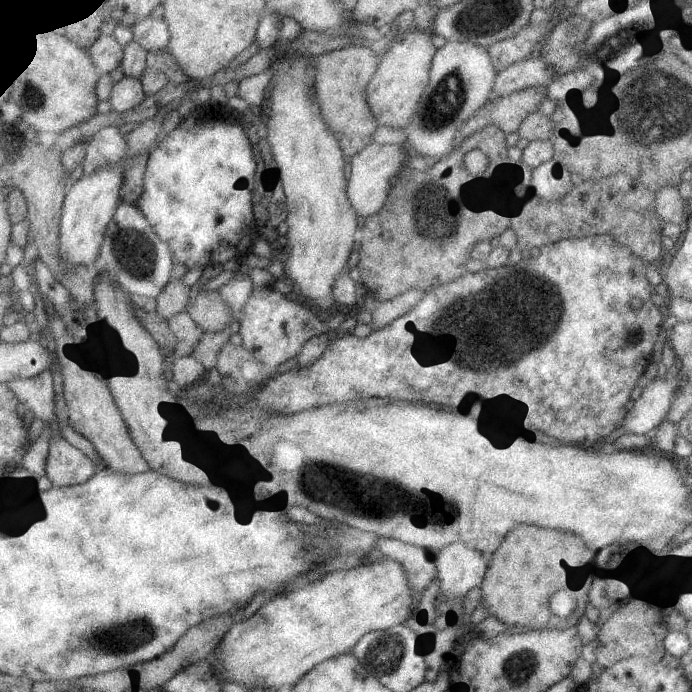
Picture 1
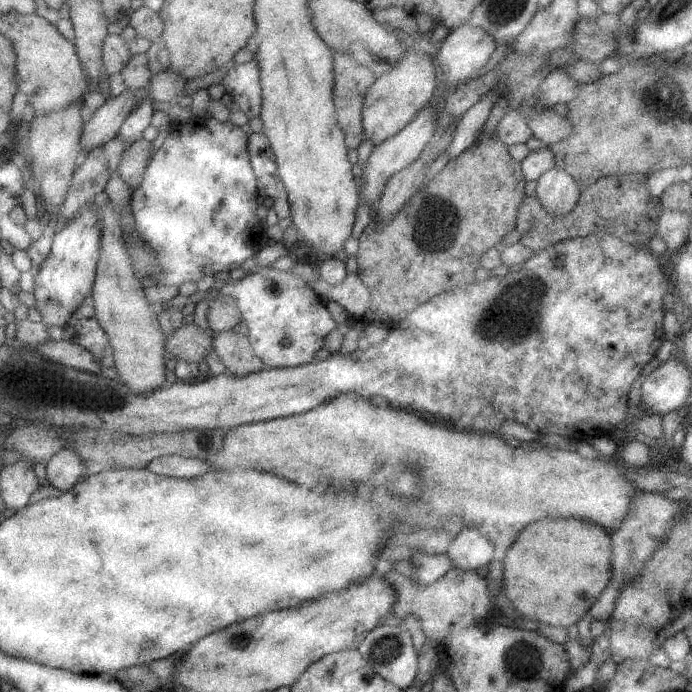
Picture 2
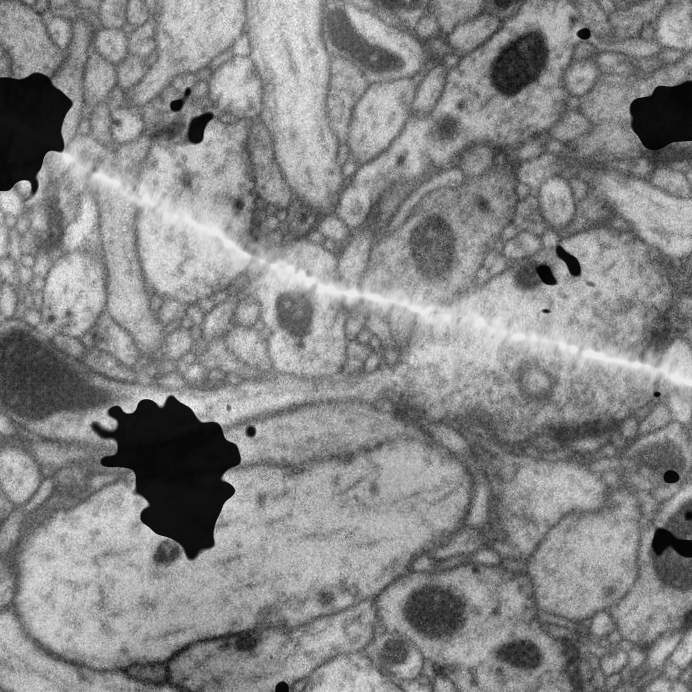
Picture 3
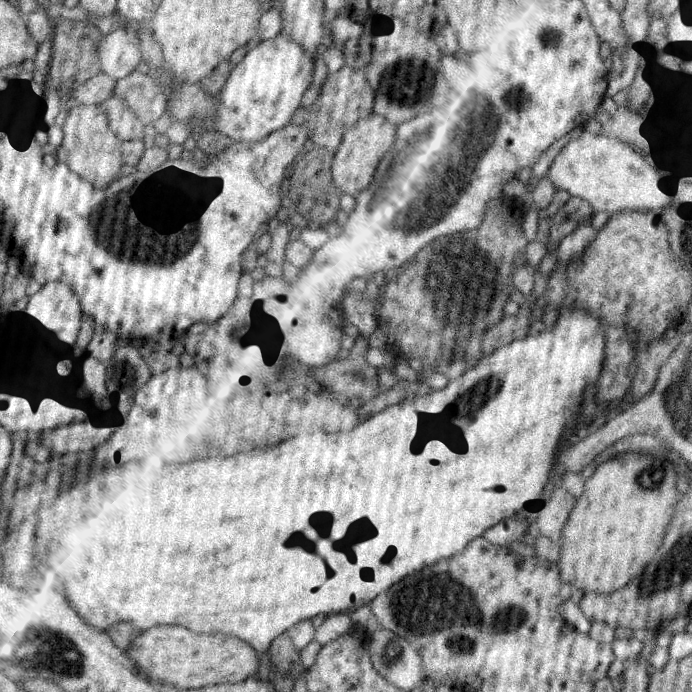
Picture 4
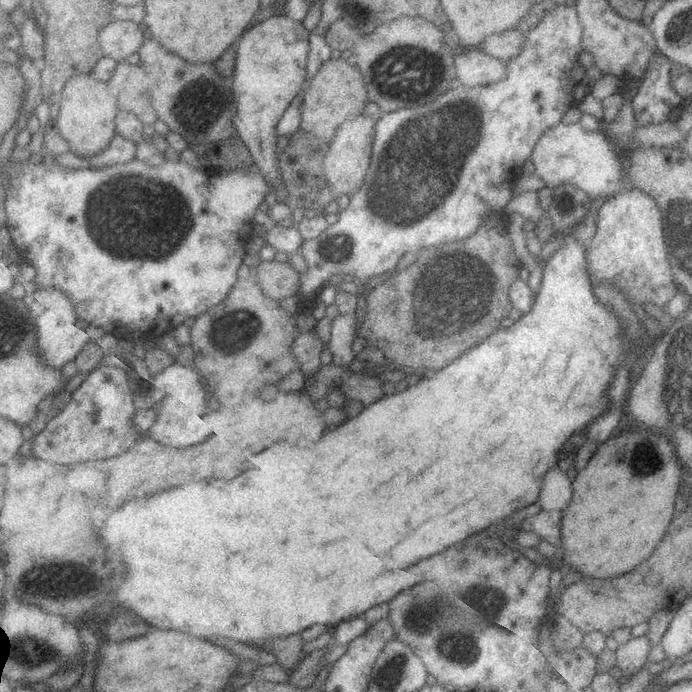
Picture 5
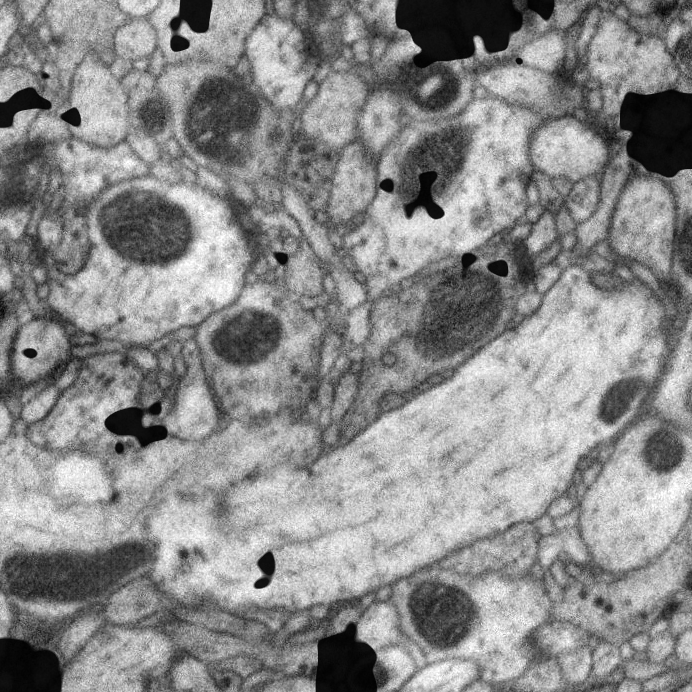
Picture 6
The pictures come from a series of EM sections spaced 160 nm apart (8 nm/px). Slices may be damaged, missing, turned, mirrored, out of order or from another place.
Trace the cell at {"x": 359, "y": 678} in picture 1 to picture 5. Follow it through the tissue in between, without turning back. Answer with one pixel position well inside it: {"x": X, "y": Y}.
{"x": 347, "y": 681}

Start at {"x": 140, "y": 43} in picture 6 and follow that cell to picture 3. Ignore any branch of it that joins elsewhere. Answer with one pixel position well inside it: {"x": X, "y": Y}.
{"x": 113, "y": 44}

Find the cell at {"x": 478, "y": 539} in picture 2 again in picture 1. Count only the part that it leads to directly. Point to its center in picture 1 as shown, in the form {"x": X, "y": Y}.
{"x": 461, "y": 568}

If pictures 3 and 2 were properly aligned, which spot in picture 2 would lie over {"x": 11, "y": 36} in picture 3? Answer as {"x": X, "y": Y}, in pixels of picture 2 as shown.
{"x": 19, "y": 39}

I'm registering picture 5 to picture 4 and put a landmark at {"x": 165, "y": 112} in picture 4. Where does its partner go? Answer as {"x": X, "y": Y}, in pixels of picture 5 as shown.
{"x": 161, "y": 101}

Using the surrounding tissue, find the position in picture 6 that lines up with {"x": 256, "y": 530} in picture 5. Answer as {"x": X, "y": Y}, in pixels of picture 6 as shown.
{"x": 248, "y": 524}

